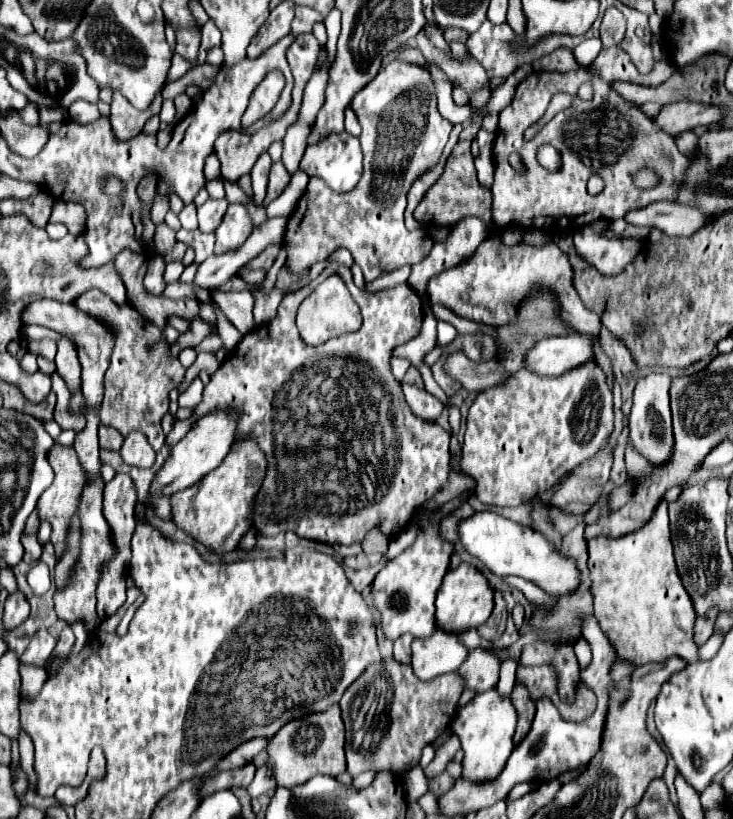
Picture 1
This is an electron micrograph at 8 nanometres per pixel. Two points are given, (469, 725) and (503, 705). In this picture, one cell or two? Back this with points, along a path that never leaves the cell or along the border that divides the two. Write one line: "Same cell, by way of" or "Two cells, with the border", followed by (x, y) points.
Same cell, by way of (488, 719)

